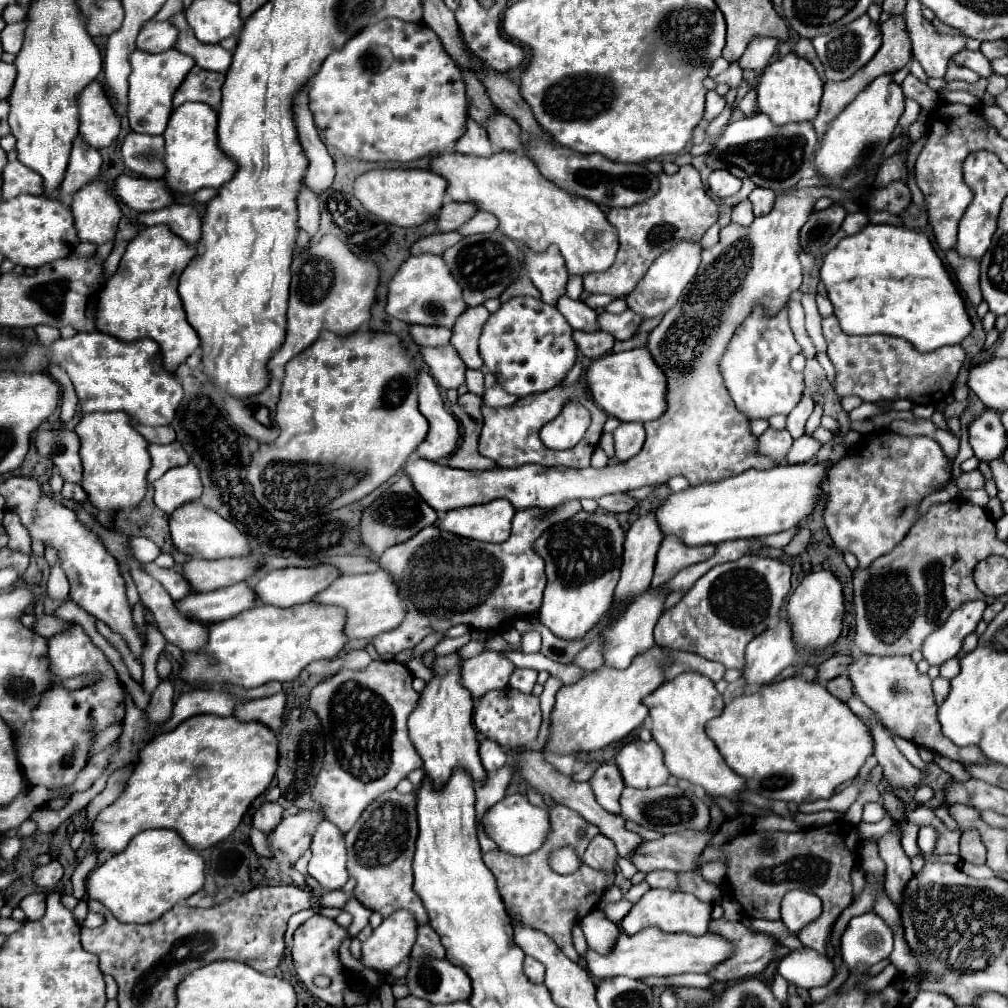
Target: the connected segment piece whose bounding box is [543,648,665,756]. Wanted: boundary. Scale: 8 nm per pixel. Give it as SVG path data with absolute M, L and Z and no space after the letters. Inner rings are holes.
M653 648L637 656L625 670L601 668L573 686L563 686L557 692L557 700L551 712L551 732L543 752L551 754L591 754L613 742L623 740L631 730L643 724L649 716L649 708L643 706L643 698L663 684L661 660L663 648Z

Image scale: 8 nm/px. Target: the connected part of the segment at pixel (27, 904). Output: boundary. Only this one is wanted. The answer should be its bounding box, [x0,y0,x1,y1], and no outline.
[19,892,47,920]

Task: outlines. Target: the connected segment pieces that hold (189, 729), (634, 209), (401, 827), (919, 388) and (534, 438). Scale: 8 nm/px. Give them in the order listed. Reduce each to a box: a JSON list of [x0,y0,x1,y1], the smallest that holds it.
[[91,714,279,854],[583,164,719,298],[345,788,427,924],[823,316,965,406],[479,382,607,468]]

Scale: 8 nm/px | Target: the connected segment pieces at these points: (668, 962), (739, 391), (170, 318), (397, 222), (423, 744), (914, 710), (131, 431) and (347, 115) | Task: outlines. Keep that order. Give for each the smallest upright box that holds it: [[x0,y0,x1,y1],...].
[[587,928,735,980],[719,306,803,420],[95,226,199,374],[353,168,447,226],[409,654,487,788],[847,652,989,764],[75,412,151,510],[309,18,467,162]]

